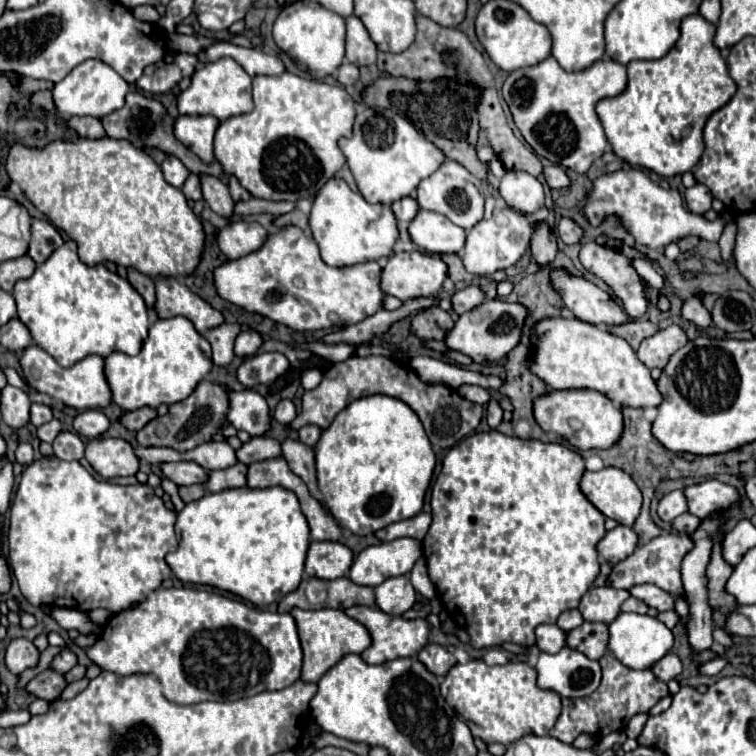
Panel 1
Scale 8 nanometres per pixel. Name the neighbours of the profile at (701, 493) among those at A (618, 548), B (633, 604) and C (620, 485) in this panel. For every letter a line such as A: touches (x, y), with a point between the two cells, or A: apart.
A: apart
B: apart
C: apart

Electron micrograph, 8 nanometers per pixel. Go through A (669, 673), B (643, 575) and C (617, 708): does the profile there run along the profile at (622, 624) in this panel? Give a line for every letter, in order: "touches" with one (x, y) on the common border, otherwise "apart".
A: touches (659, 658)
B: apart
C: touches (625, 664)

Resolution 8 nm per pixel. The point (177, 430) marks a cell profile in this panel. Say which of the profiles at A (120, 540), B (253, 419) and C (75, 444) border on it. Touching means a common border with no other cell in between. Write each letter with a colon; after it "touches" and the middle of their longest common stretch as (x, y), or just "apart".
A: apart
B: touches (228, 406)
C: apart

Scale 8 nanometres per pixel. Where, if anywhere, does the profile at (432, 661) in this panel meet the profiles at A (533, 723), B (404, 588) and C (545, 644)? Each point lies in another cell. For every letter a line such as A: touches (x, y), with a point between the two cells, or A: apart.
A: touches (448, 671)
B: apart
C: apart

